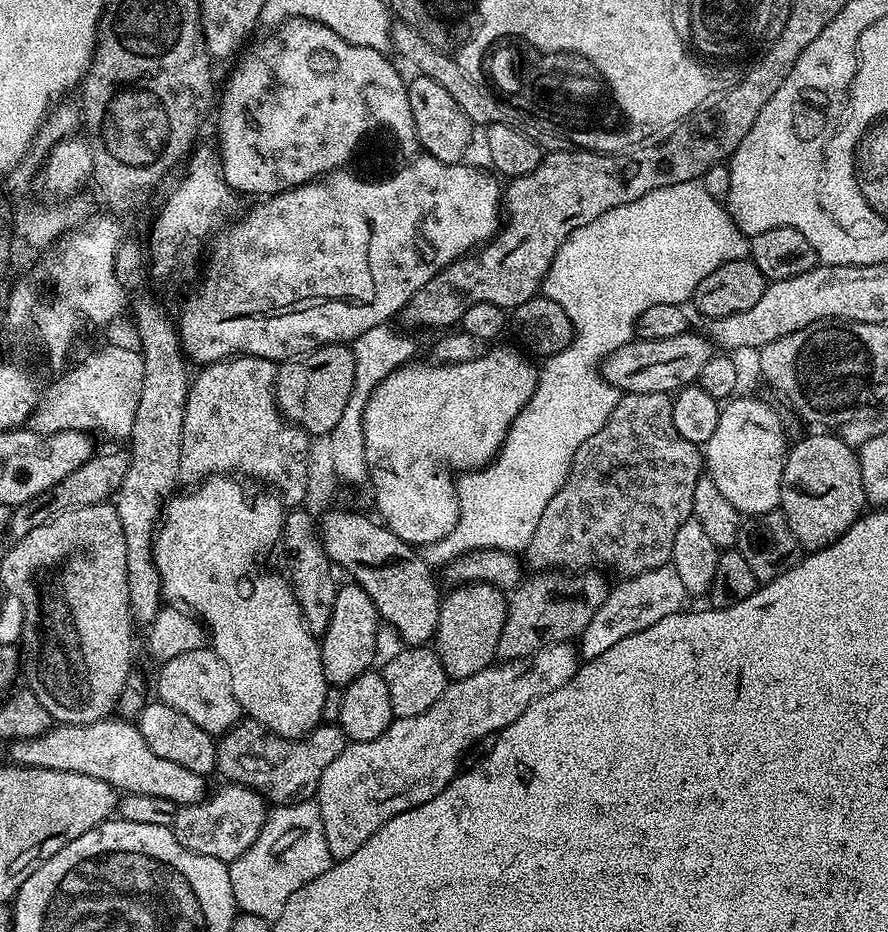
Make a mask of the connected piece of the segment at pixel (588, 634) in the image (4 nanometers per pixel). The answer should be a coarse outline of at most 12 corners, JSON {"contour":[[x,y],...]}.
{"contour":[[670,566],[630,576],[578,637],[585,661],[606,654],[690,597]]}

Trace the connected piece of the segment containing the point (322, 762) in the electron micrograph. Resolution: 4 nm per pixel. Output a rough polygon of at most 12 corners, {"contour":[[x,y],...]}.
{"contour":[[244,718],[216,772],[269,805],[315,797],[342,754],[339,724],[289,738]]}

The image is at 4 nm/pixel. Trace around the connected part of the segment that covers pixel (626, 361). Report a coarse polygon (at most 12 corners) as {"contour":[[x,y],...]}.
{"contour":[[695,330],[634,338],[602,375],[621,393],[695,385],[714,345]]}

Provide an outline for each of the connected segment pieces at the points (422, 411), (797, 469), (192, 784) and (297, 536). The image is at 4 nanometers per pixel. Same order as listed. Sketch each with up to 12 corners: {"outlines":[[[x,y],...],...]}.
{"outlines":[[[512,348],[394,370],[362,430],[402,542],[454,530],[536,389]],[[816,430],[786,452],[779,511],[801,549],[866,511],[858,452]],[[128,718],[17,740],[11,763],[86,774],[178,806],[205,777],[158,758]],[[304,506],[284,518],[286,576],[309,630],[330,626],[338,580]]]}

